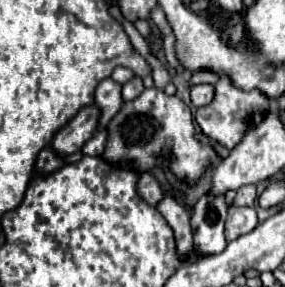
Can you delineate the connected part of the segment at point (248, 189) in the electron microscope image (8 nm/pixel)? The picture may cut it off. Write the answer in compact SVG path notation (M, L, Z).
M247 184L247 186L241 186L237 190L237 196L235 196L235 204L237 206L253 206L255 198L257 198L257 192L255 192L255 184Z

